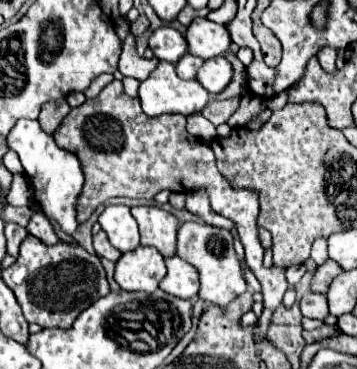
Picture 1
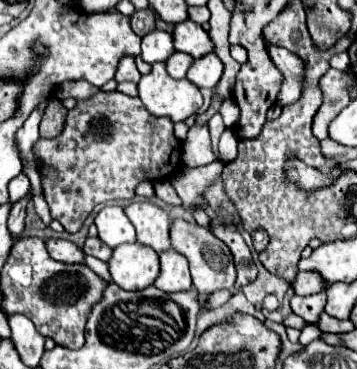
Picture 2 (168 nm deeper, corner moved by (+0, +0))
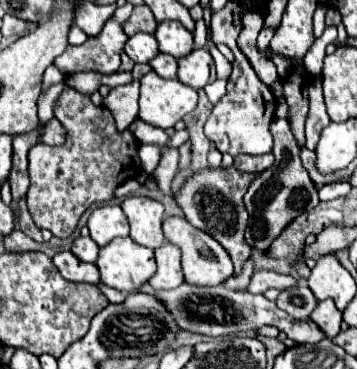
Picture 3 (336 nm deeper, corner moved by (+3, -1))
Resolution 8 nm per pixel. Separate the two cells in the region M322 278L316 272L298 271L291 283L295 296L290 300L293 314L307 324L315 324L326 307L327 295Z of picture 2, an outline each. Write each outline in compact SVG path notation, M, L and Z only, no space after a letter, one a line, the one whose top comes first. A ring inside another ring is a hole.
M298 271L291 283L291 290L297 296L309 296L325 290L322 278L316 272Z
M320 291L309 296L295 295L290 300L290 307L293 314L300 316L307 324L315 324L317 318L322 314L326 307L326 291Z

